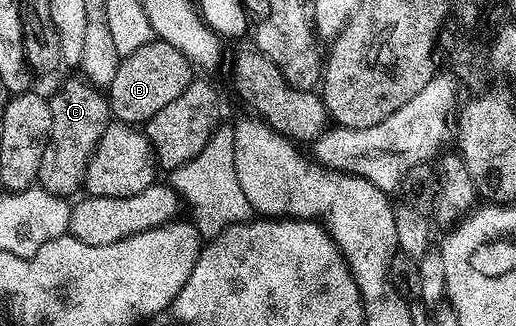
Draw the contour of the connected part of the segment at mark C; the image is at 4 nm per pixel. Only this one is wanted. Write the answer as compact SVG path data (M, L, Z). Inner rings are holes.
M86 78L67 79L52 95L49 95L53 129L45 145L45 157L41 157L38 186L51 194L71 197L83 186L85 169L101 133L113 122L111 104L106 94L94 82Z

